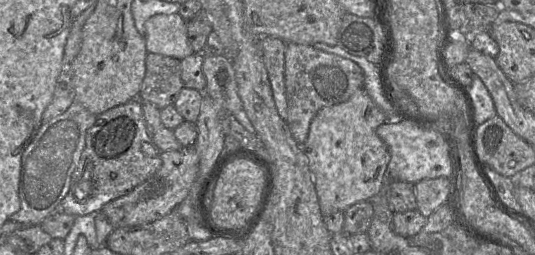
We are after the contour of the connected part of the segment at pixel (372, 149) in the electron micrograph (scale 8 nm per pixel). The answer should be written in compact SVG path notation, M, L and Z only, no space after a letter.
M364 89L357 91L341 104L322 108L312 119L307 140L302 147L312 173L322 215L345 211L361 201L371 201L380 191L390 162L387 145L378 137L376 130L387 122L388 117L373 103Z

